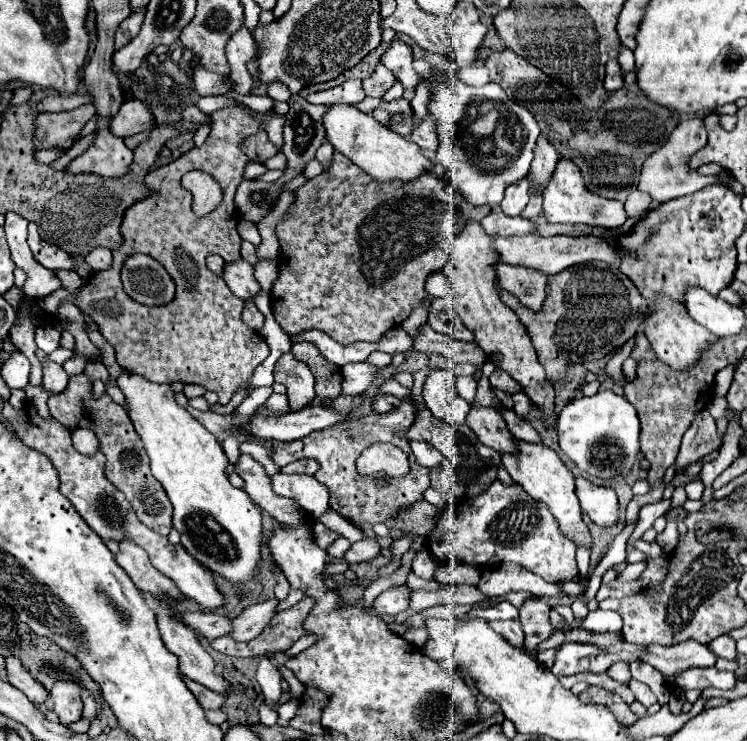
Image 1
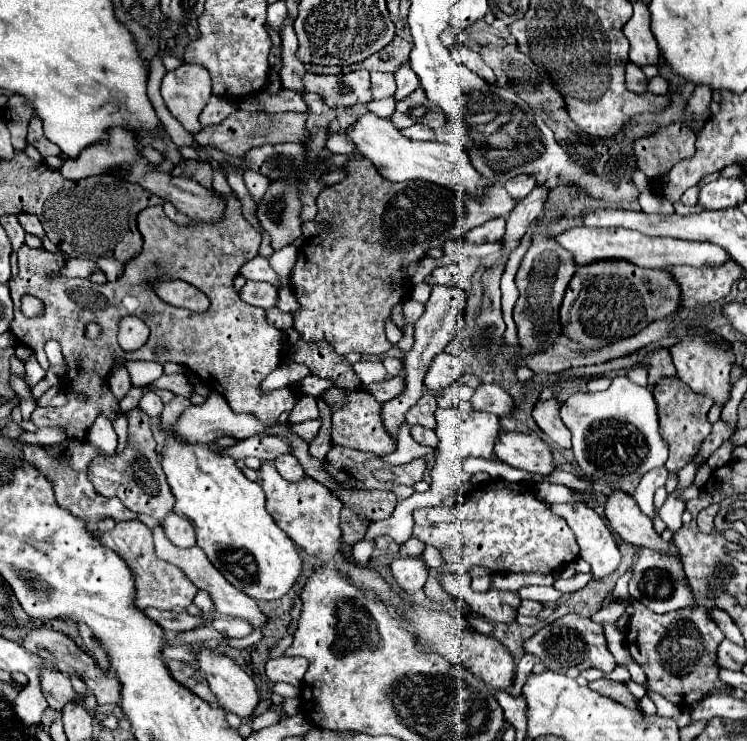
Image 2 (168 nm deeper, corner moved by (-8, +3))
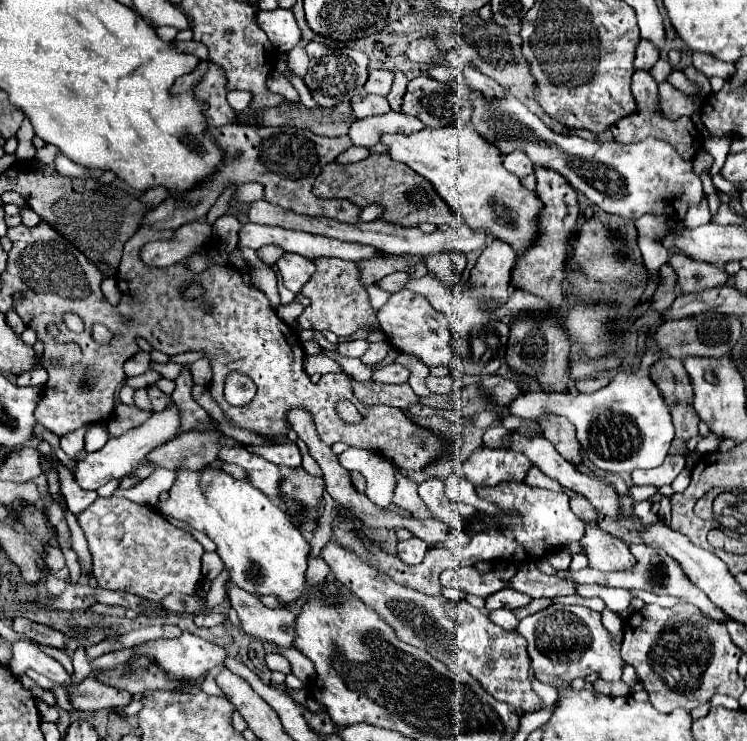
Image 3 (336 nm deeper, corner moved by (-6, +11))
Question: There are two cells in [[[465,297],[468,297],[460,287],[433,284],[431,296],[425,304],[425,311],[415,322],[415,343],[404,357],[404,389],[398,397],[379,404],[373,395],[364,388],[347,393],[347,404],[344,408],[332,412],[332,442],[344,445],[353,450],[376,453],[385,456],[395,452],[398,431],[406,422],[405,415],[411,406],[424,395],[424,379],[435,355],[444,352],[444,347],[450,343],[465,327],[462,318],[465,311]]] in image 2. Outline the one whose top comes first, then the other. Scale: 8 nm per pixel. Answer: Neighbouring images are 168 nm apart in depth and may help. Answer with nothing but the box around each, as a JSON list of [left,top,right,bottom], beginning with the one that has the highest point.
[[381,284,468,440],[332,388,397,456]]

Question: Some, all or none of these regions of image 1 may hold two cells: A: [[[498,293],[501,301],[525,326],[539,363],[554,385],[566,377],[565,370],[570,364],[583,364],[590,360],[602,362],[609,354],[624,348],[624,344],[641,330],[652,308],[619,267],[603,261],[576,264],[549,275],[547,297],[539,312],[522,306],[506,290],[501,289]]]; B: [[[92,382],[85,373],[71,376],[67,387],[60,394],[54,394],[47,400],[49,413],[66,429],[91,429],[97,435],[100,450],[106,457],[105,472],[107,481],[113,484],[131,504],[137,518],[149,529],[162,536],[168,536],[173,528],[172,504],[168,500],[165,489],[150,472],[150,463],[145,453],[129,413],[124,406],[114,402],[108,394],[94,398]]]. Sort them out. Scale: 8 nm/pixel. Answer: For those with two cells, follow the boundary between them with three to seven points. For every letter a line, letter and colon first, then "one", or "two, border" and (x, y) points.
A: one
B: one

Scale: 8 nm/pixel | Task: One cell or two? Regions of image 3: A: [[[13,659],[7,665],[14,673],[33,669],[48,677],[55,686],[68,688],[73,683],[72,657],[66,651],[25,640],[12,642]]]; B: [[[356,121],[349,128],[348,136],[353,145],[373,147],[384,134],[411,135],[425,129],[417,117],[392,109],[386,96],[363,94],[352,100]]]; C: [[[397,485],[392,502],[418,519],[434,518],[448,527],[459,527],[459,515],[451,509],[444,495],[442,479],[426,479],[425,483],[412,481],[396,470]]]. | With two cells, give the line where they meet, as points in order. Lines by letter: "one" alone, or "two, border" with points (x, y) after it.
A: two, border (37, 646), (52, 656), (71, 674)
B: two, border (392, 110), (374, 114), (356, 119)
C: two, border (418, 485), (416, 493), (424, 507), (434, 517)

